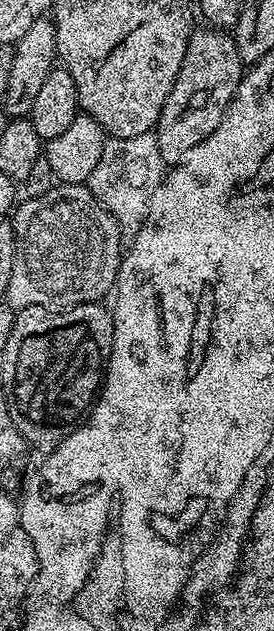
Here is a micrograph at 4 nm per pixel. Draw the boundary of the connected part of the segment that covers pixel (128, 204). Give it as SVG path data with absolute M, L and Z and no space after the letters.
M150 132L130 138L109 138L103 148L103 156L99 156L99 164L95 164L95 172L91 172L87 185L105 211L120 226L122 235L132 236L145 223L149 198L161 183L162 177L163 163L159 156L157 136Z

